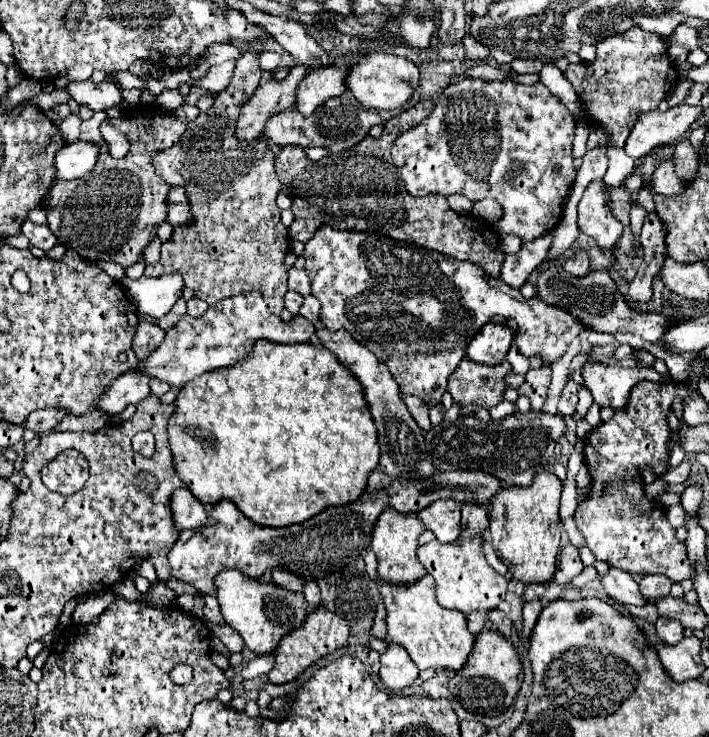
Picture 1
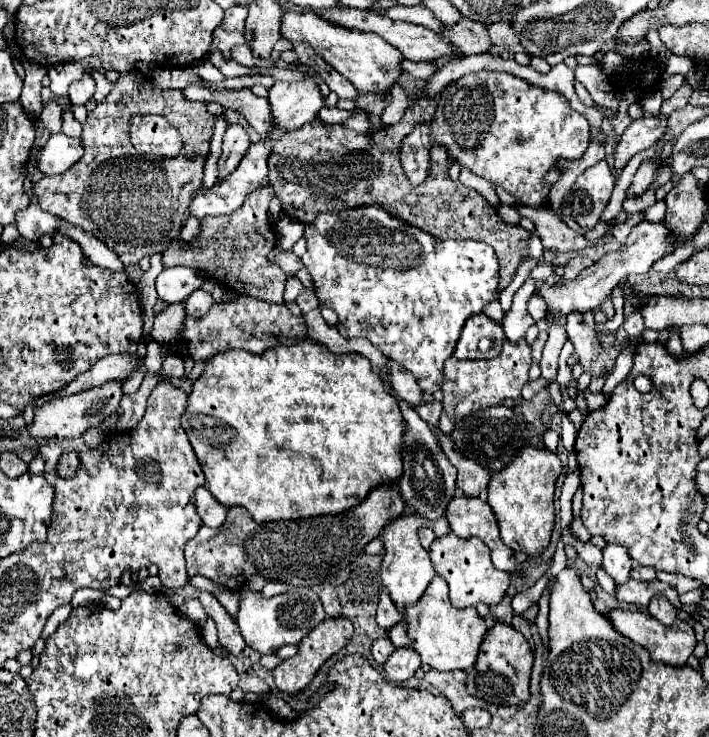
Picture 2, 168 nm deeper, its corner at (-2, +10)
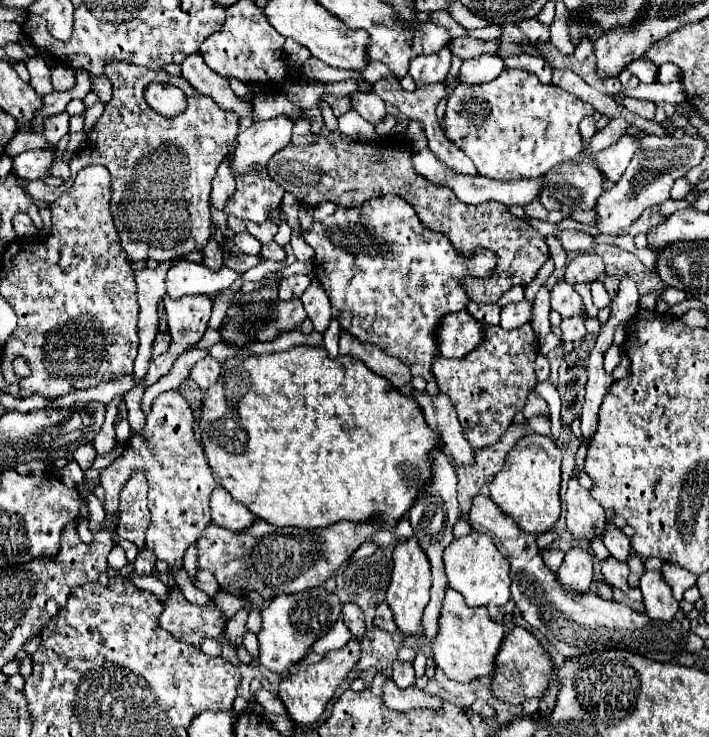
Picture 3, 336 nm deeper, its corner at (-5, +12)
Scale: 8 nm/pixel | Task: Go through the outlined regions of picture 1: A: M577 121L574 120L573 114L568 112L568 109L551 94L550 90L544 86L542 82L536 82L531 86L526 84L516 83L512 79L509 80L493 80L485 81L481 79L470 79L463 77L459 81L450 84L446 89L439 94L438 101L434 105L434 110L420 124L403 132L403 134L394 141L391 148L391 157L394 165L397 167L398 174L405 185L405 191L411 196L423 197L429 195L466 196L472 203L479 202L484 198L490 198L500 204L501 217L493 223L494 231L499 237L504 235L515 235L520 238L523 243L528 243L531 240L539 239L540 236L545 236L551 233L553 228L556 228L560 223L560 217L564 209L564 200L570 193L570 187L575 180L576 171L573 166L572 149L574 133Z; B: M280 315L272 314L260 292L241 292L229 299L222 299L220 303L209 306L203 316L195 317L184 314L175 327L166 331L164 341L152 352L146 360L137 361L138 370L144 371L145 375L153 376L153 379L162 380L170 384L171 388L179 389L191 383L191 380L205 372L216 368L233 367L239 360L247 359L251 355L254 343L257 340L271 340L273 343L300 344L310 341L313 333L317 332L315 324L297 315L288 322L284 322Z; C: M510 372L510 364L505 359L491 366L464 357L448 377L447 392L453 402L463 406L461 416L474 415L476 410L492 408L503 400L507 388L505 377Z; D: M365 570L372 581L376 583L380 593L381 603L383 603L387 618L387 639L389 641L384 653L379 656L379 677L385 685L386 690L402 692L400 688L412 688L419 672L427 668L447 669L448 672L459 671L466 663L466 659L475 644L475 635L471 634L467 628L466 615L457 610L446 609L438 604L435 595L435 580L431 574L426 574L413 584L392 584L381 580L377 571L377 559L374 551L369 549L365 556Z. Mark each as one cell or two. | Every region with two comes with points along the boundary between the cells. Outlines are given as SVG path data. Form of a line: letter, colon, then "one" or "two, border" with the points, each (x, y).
A: one
B: one
C: one
D: two, border (389, 642), (400, 644), (421, 670)

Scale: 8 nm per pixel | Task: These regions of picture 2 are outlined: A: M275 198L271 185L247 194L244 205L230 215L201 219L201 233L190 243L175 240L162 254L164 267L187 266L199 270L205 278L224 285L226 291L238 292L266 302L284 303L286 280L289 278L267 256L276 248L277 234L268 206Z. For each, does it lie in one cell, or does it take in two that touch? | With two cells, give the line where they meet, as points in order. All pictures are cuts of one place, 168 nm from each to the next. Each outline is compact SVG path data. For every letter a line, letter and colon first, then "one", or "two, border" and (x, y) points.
A: one

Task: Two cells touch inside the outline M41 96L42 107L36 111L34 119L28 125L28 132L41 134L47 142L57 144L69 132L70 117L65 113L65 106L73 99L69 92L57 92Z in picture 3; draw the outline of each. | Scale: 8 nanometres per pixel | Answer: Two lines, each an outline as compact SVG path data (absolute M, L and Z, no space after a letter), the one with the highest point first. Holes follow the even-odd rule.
M53 90L51 94L45 94L41 96L42 107L36 111L34 119L30 121L28 125L28 132L35 132L35 134L41 134L44 129L43 121L49 116L54 114L61 114L65 111L65 106L68 105L68 102L73 99L73 94L71 90L69 92L57 92L58 90Z
M65 112L54 114L43 121L44 129L42 135L47 142L57 144L63 136L69 132L70 117Z

